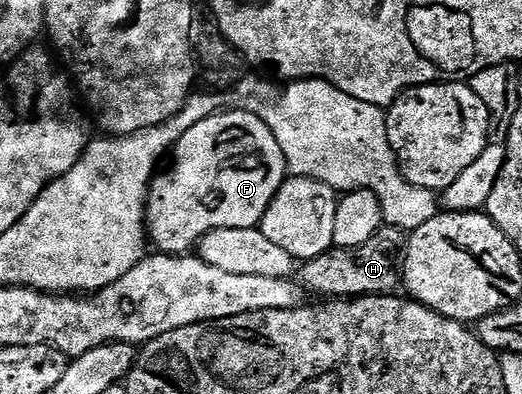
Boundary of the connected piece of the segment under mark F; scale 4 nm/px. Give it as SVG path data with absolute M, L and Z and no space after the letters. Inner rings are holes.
M223 110L208 120L200 120L196 128L188 128L172 151L174 171L155 177L146 200L148 238L164 254L189 255L208 232L220 228L255 228L261 223L268 204L288 177L286 157L272 136L272 128L243 110Z

